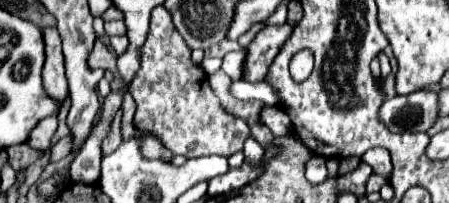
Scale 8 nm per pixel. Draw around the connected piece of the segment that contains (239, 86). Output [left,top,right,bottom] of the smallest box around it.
[230,80,280,106]

